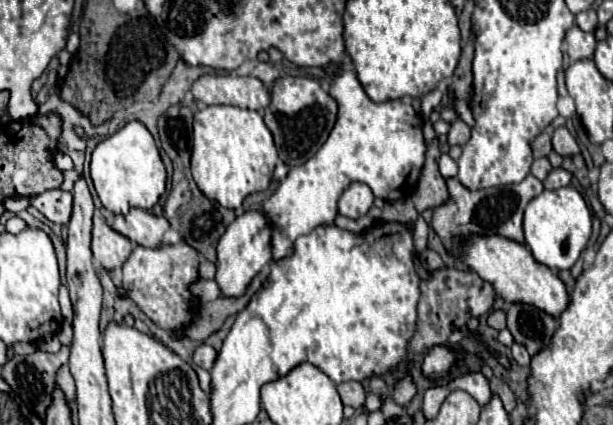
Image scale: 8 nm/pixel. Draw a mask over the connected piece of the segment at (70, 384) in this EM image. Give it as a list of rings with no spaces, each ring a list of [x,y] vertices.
[[[64,365],[64,367],[60,367],[60,371],[58,371],[58,387],[62,389],[62,393],[64,393],[64,397],[66,397],[66,401],[68,401],[68,403],[76,399],[74,379],[72,379],[72,375],[70,375],[70,371],[68,371],[68,367],[66,367],[66,365]]]

